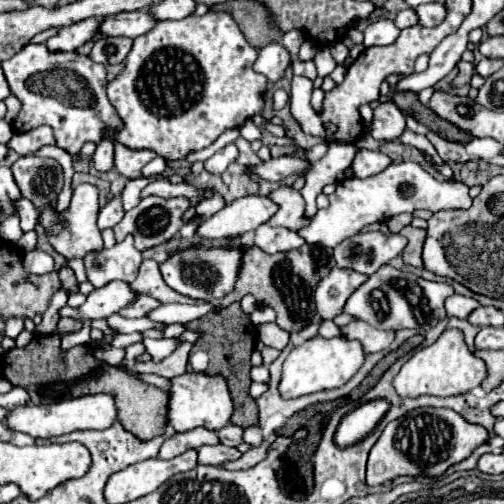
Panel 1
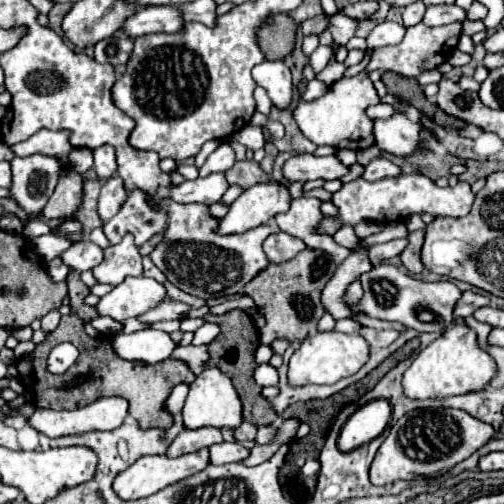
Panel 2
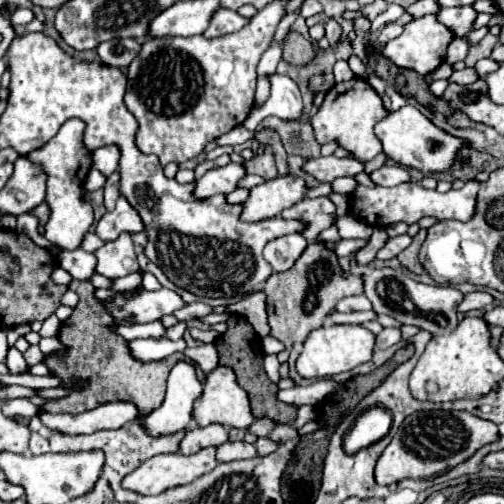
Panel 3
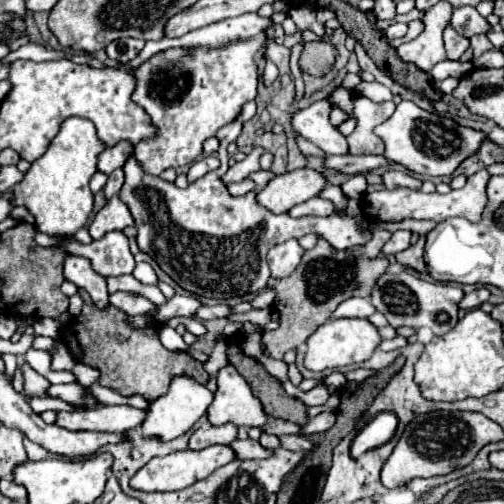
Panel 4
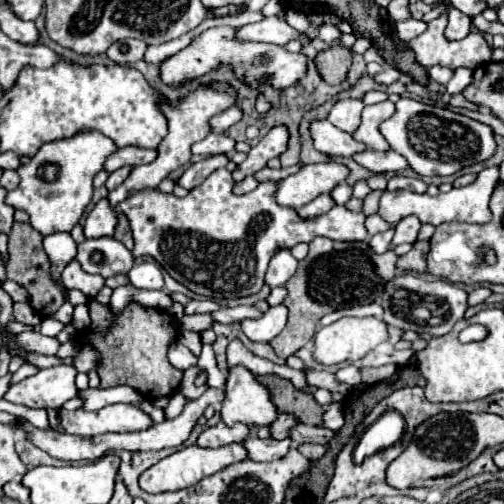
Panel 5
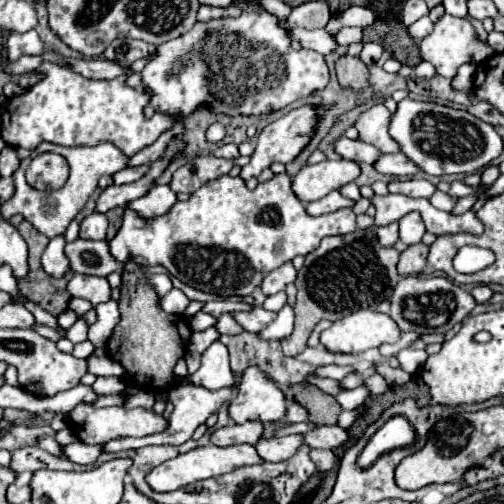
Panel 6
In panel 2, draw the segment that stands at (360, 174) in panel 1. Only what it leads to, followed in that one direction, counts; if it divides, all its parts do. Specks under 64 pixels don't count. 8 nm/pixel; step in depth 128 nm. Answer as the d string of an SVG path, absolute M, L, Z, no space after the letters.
M380 156L366 166L366 172L364 172L362 178L376 182L376 180L382 180L382 178L388 178L388 176L400 176L400 174L402 174L402 170L396 164L392 164L390 160Z

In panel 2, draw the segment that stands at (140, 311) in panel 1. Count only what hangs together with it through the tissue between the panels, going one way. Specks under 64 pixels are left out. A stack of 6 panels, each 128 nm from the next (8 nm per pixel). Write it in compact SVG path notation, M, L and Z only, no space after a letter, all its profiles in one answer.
M166 300L160 306L144 312L140 316L142 322L160 322L160 320L182 320L188 312L192 310L192 306L182 304L182 302L174 302L174 300Z

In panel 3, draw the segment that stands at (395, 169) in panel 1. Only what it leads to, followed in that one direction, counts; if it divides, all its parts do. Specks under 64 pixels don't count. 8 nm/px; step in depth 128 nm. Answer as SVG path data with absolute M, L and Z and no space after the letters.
M468 180L460 190L450 190L446 194L440 194L436 190L426 190L426 188L422 188L414 182L398 184L394 188L382 188L382 186L364 188L364 186L358 186L356 192L350 196L350 202L352 202L352 212L374 228L386 228L386 226L396 224L396 222L414 224L424 216L434 216L438 220L454 218L454 220L460 220L460 222L468 222L476 214L478 188L480 188L478 180Z

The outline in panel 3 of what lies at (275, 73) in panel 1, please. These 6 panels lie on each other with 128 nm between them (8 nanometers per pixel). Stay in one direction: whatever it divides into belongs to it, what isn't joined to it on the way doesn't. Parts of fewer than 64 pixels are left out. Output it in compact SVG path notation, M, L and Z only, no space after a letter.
M272 74L270 84L272 84L270 98L260 108L254 108L252 114L248 114L248 118L244 120L244 126L250 132L254 132L256 126L266 116L278 116L278 118L284 118L284 120L298 122L304 114L300 90L298 90L294 80L290 80L288 76L282 76L282 74Z

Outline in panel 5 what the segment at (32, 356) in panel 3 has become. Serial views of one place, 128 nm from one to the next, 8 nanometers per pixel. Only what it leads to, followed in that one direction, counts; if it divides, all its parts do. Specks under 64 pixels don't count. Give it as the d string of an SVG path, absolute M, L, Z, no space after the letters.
M60 364L50 368L38 368L38 372L6 392L6 400L24 404L30 408L54 408L60 410L62 404L78 396L74 384L76 378L74 364Z

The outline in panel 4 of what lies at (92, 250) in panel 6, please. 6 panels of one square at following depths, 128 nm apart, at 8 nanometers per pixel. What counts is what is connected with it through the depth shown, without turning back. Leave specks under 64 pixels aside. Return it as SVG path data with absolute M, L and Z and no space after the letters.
M108 232L104 238L94 240L92 244L70 242L64 246L64 250L68 254L88 258L92 270L100 276L131 274L136 266L128 238L122 232Z

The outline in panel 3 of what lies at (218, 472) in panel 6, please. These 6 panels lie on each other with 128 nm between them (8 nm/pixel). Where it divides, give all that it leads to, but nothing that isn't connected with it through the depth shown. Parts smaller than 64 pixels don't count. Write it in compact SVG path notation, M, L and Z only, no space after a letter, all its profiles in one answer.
M214 446L202 448L200 452L196 452L192 456L180 454L180 452L176 452L176 454L160 454L160 456L148 458L134 472L130 472L122 480L122 486L128 488L128 490L134 490L138 494L160 494L164 490L170 490L170 488L184 486L184 484L194 482L196 478L200 478L200 476L208 474L210 470L214 470L216 464L218 464L218 460L216 460L216 448Z

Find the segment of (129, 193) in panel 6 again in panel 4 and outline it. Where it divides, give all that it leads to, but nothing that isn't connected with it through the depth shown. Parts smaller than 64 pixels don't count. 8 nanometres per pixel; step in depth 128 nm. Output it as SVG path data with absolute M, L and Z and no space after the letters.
M260 34L214 50L174 48L138 66L134 72L138 84L132 100L150 114L160 130L154 140L142 140L134 148L134 156L144 172L160 176L166 168L180 168L194 162L202 154L202 142L232 122L244 102L254 100L258 88L254 54L264 40L266 36Z

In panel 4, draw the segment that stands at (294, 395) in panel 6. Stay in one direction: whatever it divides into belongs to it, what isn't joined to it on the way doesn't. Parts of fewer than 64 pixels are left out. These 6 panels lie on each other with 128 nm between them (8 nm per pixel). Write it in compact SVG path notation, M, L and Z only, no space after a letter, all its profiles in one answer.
M236 334L236 336L228 338L228 342L230 342L228 360L246 378L246 382L250 384L254 394L260 398L266 414L274 416L274 418L284 418L284 420L290 420L294 424L304 426L308 422L308 412L306 412L308 408L300 400L288 396L284 392L284 388L282 388L282 382L272 378L270 374L266 374L266 370L262 368L260 362L252 360L252 358L246 358L236 348L236 344L240 340L242 340L242 334Z

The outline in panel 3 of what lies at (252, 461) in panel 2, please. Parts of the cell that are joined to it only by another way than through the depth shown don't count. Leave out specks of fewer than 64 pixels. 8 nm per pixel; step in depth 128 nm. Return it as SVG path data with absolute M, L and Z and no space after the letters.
M258 438L258 440L256 440L256 450L258 450L258 456L272 454L276 448L278 448L278 444L276 444L276 442L272 442L270 438Z

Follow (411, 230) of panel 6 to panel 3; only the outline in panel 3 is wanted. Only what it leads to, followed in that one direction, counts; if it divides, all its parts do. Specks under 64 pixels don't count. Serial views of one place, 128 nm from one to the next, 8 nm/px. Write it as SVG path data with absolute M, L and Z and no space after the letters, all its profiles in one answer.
M402 234L402 236L394 236L394 238L390 238L388 242L386 242L386 246L378 252L378 258L380 260L388 260L388 258L394 258L394 256L398 256L404 248L408 248L410 246L410 242L412 242L412 238L408 236L408 234Z

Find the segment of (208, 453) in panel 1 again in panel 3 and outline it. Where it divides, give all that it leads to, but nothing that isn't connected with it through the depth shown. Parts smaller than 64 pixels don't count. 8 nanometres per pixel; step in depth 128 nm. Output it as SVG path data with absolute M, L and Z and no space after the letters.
M226 442L216 448L216 460L218 462L232 462L232 460L244 460L244 458L254 458L258 452L254 444L248 442Z

